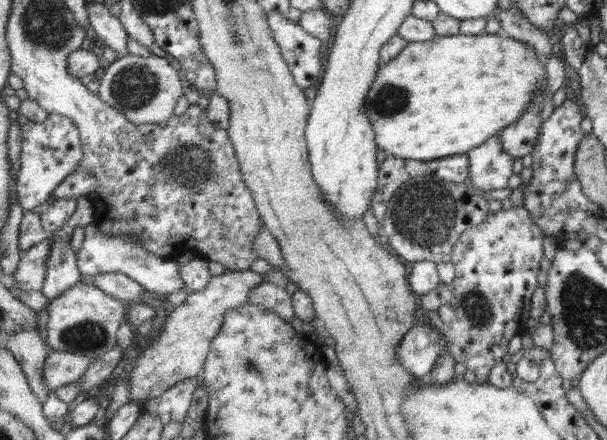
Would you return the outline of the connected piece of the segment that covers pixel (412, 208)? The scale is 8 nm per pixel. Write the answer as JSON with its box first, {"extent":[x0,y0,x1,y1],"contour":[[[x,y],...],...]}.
{"extent":[383,177,486,263],"contour":[[[420,177],[404,183],[390,197],[383,220],[386,241],[407,262],[446,263],[451,258],[454,240],[462,231],[484,221],[486,212],[485,199],[469,183]]]}

